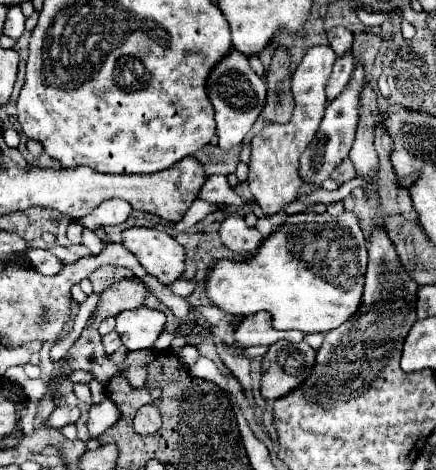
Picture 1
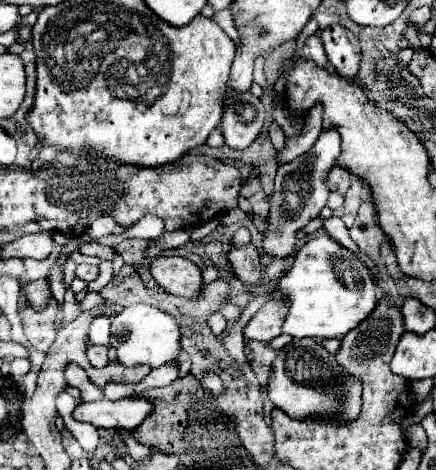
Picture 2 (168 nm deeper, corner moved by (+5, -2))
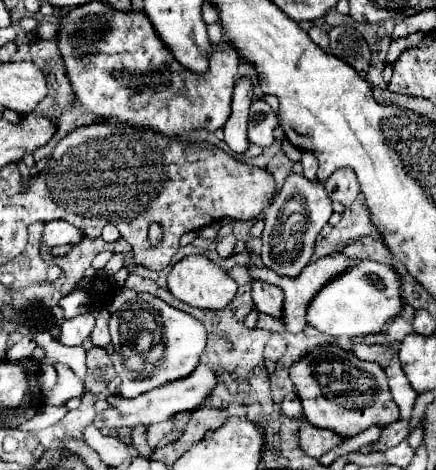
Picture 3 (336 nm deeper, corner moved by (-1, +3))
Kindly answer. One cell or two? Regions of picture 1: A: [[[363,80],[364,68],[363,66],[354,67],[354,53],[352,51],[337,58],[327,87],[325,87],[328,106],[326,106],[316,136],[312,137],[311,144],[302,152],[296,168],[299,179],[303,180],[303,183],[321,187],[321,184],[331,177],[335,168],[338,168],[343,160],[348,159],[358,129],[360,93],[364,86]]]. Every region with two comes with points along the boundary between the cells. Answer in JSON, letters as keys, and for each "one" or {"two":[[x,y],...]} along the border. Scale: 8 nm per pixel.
{"A":{"two":[[354,67],[346,85],[328,103]]}}

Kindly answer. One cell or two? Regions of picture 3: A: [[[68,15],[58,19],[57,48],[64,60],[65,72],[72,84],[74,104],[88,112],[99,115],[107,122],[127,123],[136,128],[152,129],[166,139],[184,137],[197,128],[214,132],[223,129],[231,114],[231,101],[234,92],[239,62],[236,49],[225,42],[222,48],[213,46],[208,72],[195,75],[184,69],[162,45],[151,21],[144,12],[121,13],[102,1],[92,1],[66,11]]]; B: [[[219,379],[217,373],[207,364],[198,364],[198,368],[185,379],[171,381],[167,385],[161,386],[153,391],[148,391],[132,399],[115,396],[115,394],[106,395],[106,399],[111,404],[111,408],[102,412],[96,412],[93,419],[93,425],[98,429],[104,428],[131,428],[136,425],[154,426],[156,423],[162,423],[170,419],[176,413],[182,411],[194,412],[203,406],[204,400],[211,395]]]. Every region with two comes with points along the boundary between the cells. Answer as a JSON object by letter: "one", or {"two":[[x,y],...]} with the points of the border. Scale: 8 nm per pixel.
{"A":"one","B":"one"}

